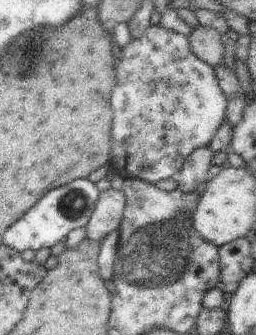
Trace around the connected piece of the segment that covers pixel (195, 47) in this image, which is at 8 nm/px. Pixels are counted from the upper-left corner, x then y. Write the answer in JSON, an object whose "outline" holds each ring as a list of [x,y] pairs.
{"outline":[[[198,26],[189,36],[190,49],[212,68],[224,61],[222,35],[210,26]]]}

